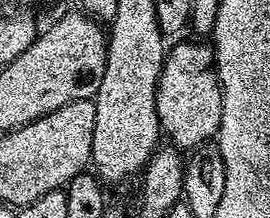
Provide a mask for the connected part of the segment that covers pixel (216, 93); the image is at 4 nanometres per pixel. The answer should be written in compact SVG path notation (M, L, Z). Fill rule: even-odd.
M181 42L174 50L172 47L166 53L161 78L157 81L157 119L167 138L169 134L168 141L182 151L193 150L201 145L204 147L210 140L216 139L217 130L221 127L221 87L214 84L211 50L206 46ZM211 84L213 87L209 90Z

